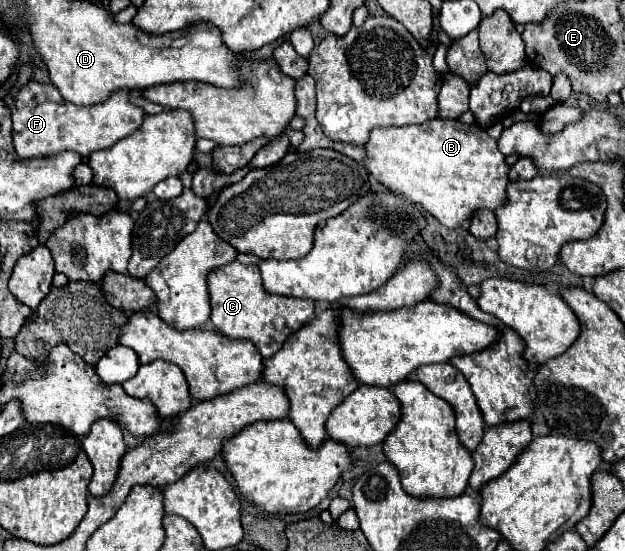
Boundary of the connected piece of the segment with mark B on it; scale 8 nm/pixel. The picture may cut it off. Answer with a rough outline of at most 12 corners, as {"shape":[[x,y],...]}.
{"shape":[[477,125],[375,127],[365,169],[445,227],[495,209],[505,155]]}

